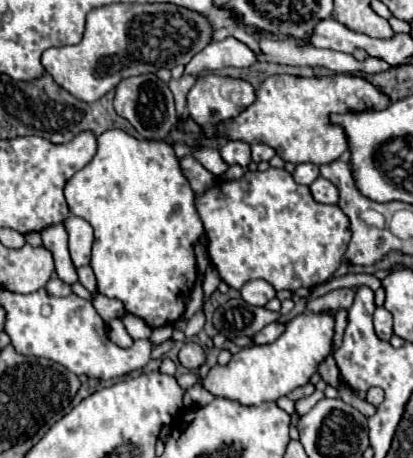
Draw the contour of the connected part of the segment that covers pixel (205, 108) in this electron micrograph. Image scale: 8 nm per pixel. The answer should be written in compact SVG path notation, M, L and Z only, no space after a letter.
M209 74L209 76L201 76L195 82L195 86L189 90L187 112L201 126L201 136L203 138L213 138L219 122L235 118L241 110L245 110L253 102L255 102L255 88L249 82L237 80L237 78L229 78L229 76Z

